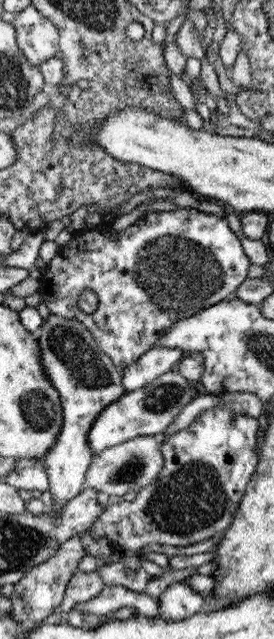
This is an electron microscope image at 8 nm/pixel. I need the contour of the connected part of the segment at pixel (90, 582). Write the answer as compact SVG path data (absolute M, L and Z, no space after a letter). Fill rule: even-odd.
M76 569L75 574L69 580L66 590L64 591L64 600L59 605L57 611L69 611L77 603L85 603L94 597L97 597L106 583L103 581L99 571L89 571L83 573Z

